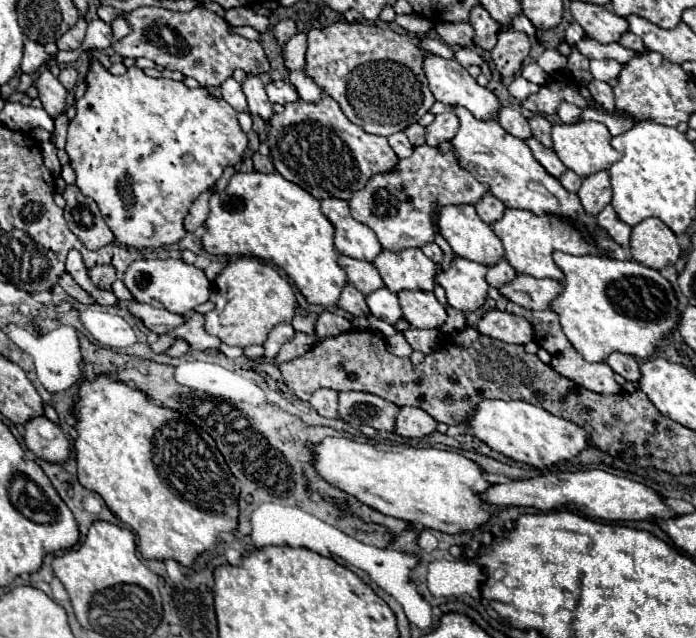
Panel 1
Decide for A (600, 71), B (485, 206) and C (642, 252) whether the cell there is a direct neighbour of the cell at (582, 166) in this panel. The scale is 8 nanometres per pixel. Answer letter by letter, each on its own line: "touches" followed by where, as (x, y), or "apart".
A: apart
B: apart
C: apart

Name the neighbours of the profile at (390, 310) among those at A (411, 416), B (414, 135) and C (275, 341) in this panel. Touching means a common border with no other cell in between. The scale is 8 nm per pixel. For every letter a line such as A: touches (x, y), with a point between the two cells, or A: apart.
A: apart
B: apart
C: apart

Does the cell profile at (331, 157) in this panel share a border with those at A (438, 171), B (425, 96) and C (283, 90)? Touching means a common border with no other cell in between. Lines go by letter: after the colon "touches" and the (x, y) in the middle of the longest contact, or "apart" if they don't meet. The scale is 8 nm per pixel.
A: touches (372, 175)
B: touches (350, 120)
C: touches (292, 102)

